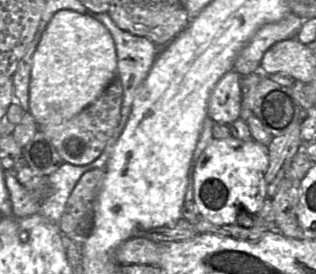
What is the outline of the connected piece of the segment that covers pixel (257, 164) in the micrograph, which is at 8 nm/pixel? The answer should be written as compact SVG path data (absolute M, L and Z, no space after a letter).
M233 136L213 138L197 160L193 172L193 201L199 216L215 224L232 225L236 224L240 212L257 214L267 198L265 175L268 166L268 146Z

